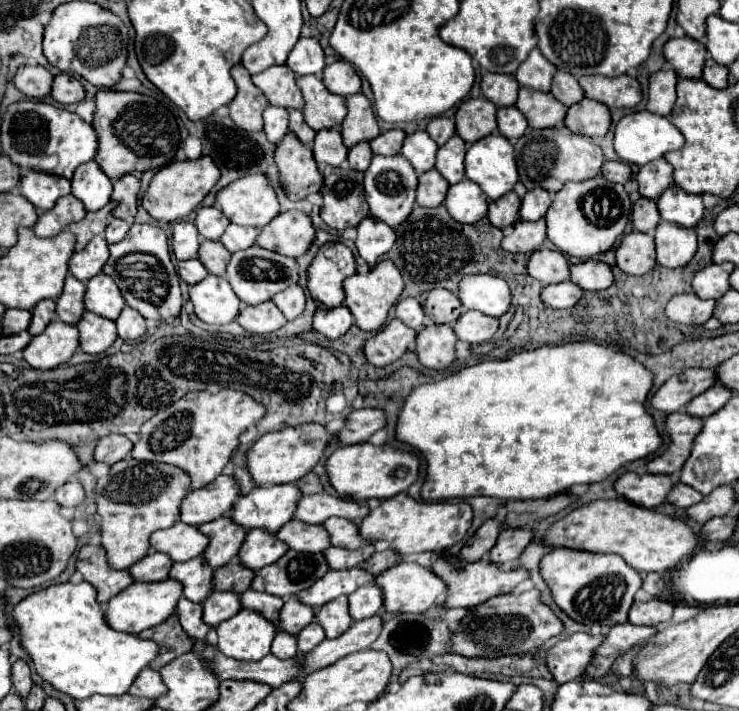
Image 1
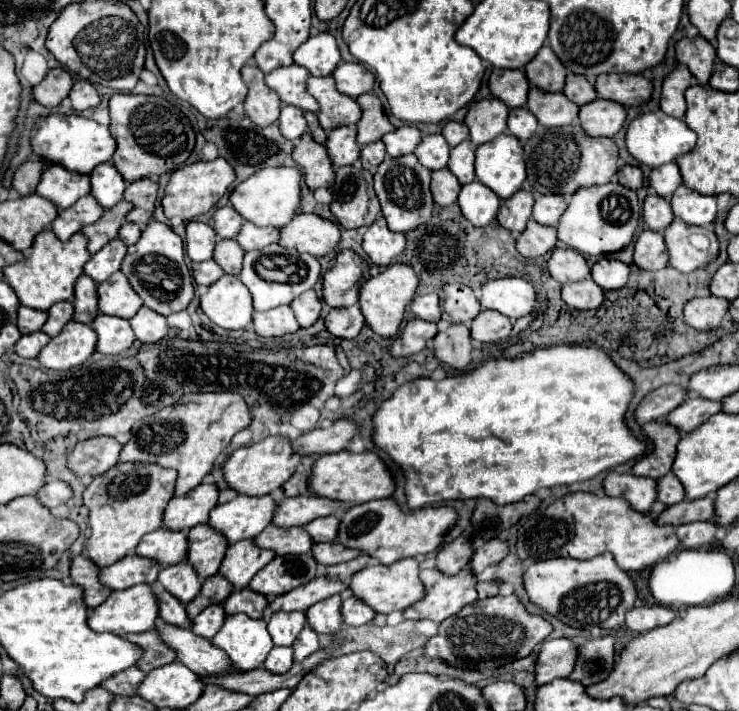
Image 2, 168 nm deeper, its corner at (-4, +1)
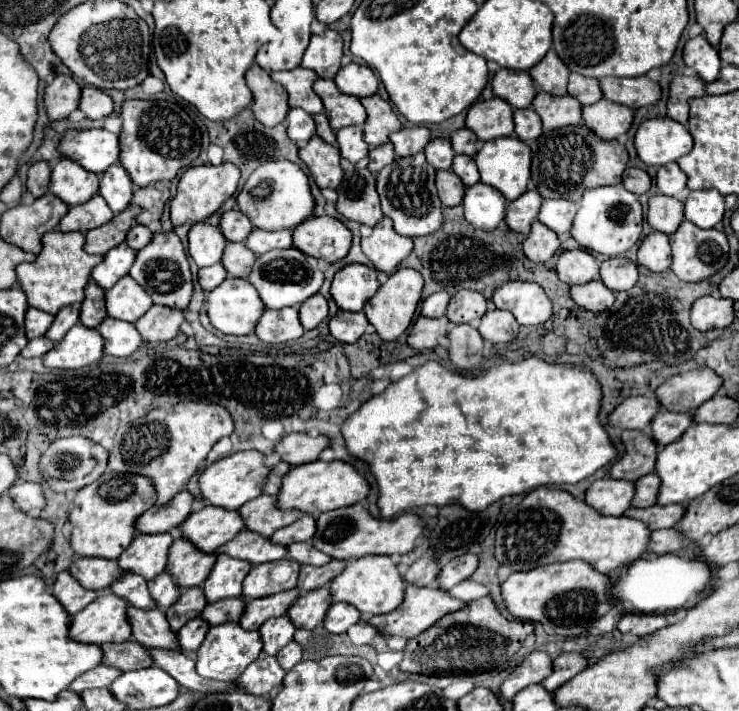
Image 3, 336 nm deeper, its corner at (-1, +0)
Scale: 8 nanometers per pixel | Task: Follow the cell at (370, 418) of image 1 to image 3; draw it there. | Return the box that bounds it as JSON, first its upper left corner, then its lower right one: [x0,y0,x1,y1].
[273,433,329,467]

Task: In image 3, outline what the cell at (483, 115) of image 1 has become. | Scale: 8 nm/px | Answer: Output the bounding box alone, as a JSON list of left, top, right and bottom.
[465,97,513,141]

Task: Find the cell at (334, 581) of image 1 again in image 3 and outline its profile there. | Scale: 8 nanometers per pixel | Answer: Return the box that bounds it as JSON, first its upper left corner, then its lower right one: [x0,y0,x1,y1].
[239,589,299,631]

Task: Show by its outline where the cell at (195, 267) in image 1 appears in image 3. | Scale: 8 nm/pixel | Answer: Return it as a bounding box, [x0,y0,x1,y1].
[199,263,227,291]

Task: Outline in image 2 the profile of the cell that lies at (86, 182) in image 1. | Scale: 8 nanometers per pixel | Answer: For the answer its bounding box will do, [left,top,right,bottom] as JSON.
[90,162,126,208]

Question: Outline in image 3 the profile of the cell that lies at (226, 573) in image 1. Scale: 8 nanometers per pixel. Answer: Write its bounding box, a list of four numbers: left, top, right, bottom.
[165,587,207,631]

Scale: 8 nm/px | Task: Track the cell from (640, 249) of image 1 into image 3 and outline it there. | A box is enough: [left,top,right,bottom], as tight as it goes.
[639,231,671,271]

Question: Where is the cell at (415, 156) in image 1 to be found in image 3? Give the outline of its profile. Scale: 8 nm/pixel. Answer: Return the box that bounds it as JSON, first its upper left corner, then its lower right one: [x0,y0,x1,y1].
[425,137,455,169]

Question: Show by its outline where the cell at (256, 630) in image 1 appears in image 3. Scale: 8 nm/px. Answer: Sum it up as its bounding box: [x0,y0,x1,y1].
[197,623,261,683]

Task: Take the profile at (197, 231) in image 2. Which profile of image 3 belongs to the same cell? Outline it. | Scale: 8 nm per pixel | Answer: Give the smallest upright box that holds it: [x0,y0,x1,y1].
[189,223,227,267]

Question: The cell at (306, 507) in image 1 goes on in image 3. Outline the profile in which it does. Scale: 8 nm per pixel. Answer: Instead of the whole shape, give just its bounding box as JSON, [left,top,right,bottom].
[237,495,303,537]

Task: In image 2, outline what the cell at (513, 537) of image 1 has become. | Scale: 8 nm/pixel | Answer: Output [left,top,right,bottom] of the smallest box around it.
[470,538,510,574]

